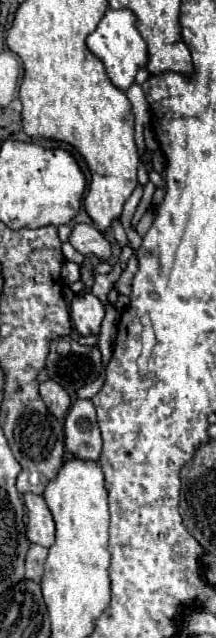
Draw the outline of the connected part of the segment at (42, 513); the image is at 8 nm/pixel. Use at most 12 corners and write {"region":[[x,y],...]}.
{"region":[[23,495],[27,537],[51,547],[55,523],[41,495]]}

